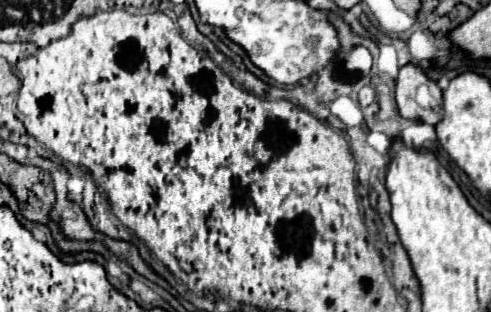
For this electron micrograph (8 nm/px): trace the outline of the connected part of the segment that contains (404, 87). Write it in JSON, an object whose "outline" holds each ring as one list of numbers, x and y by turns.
{"outline":[[405,65,399,71,397,77,397,109,399,115,405,119,417,119,421,123,429,123,429,125,437,125,443,119,441,109,439,111,431,111,431,109,421,109,415,103,415,91,419,85,427,83,429,79,425,77,425,73,415,67,415,65]]}

